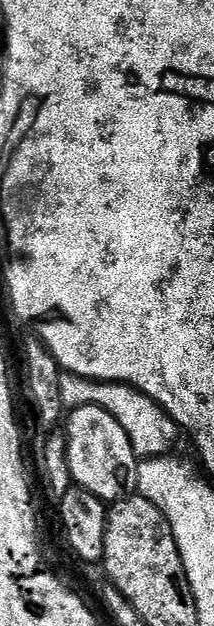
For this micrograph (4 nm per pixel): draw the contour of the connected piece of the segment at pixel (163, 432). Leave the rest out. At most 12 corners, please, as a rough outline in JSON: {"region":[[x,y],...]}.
{"region":[[78,379],[69,411],[106,409],[139,459],[174,450],[180,428],[157,402],[123,383]]}

